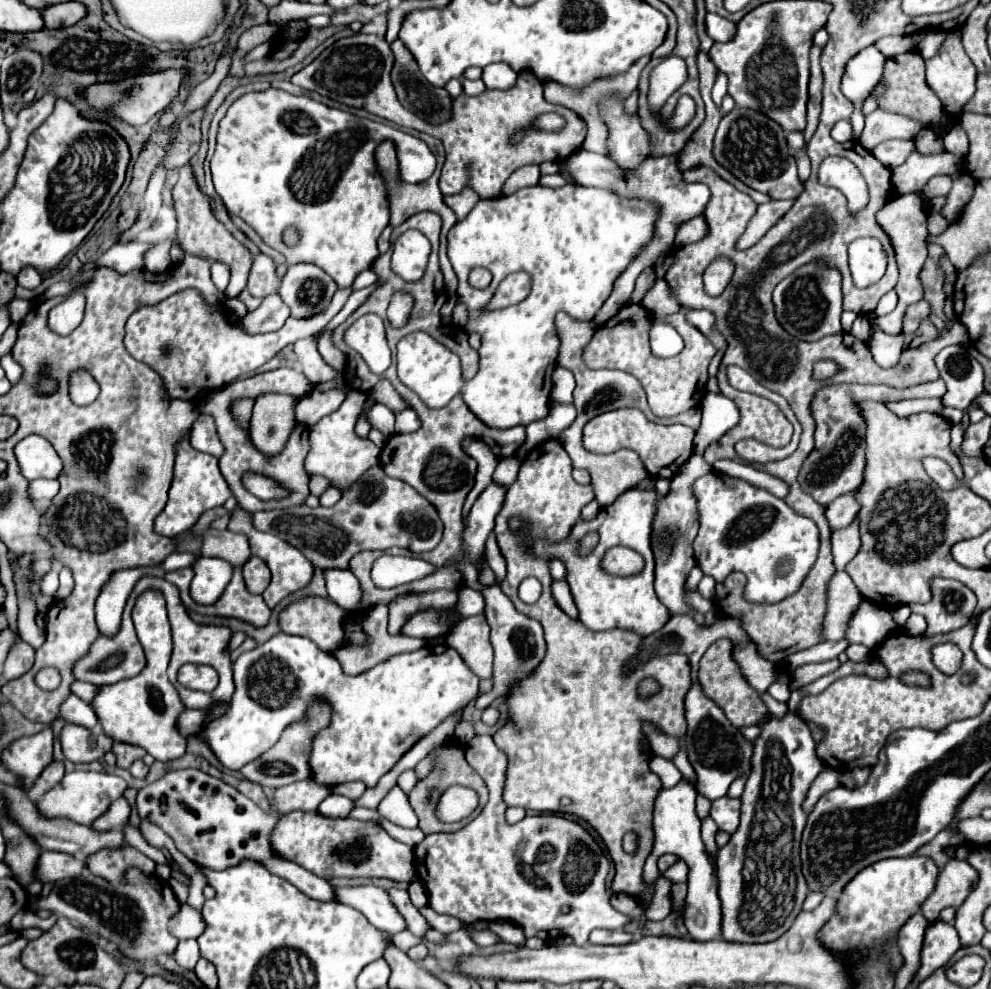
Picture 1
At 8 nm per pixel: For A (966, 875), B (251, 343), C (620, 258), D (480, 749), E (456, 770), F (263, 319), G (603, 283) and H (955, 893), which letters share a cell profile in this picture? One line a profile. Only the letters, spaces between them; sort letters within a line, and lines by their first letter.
A H
B
C G
D
E
F

